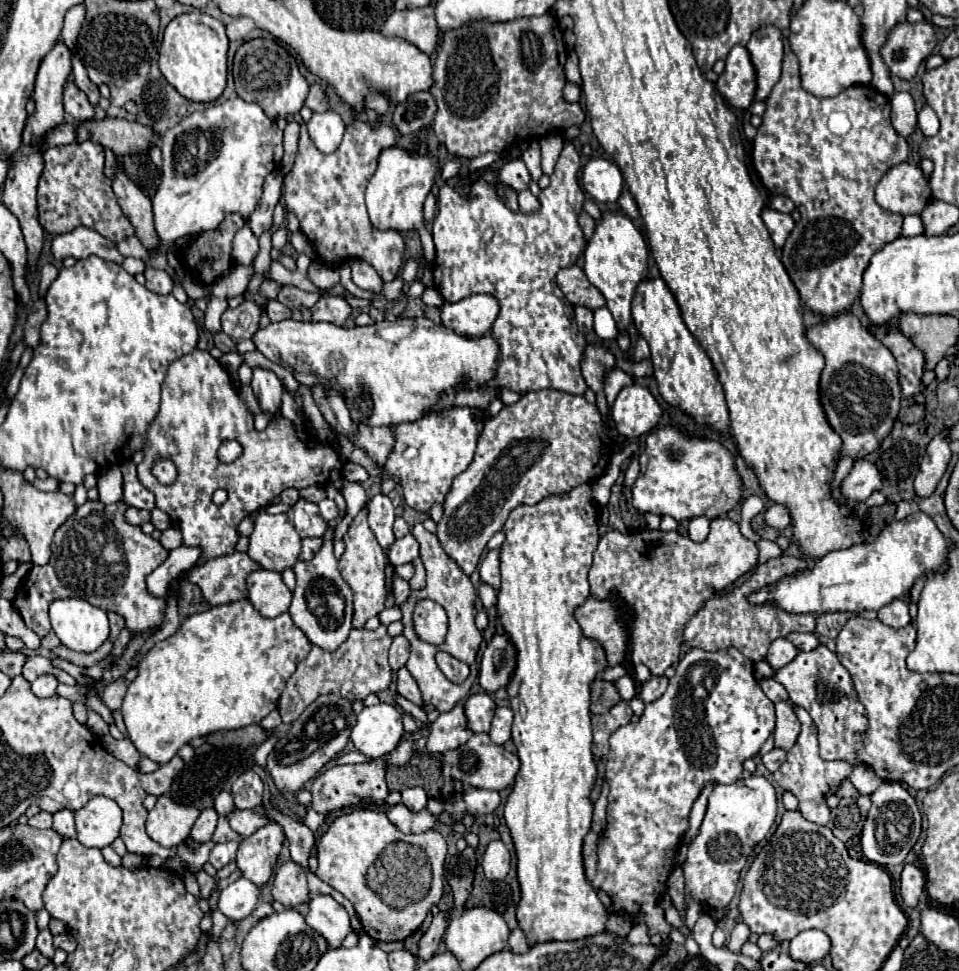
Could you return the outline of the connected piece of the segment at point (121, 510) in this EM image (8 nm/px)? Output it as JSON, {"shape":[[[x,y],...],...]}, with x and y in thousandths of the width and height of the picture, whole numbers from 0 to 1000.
{"shape":[[[90,516],[79,522],[79,528],[63,541],[54,557],[54,574],[46,584],[33,584],[15,615],[15,625],[25,642],[42,656],[52,650],[50,623],[56,617],[81,615],[108,629],[119,629],[129,635],[138,652],[167,646],[171,640],[173,619],[158,615],[152,607],[152,594],[175,574],[175,567],[158,551],[152,551],[144,541],[129,537],[133,520],[123,516],[108,520],[104,516]]]}

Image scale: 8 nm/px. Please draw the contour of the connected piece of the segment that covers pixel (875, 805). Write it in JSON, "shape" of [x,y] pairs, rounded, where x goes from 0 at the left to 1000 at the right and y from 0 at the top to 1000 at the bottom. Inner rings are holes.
{"shape":[[[920,806],[907,821],[909,831],[899,854],[899,876],[903,885],[920,893],[943,889],[959,862],[959,833],[953,821],[938,806]]]}

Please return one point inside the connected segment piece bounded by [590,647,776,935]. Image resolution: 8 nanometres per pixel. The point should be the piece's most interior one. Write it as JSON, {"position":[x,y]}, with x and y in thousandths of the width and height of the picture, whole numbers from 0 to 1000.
{"position":[743,735]}

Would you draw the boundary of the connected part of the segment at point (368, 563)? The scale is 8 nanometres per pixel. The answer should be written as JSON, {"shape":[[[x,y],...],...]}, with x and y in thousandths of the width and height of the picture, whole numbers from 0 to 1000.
{"shape":[[[375,526],[371,530],[371,535],[367,537],[363,549],[359,551],[359,559],[361,559],[361,567],[352,578],[352,588],[359,594],[359,598],[365,602],[367,611],[369,611],[369,635],[367,635],[367,644],[380,646],[382,637],[394,633],[400,627],[400,619],[403,619],[403,605],[400,605],[400,586],[403,586],[403,576],[400,576],[400,567],[396,565],[396,559],[392,557],[390,549],[384,543],[382,537],[382,528]]]}

